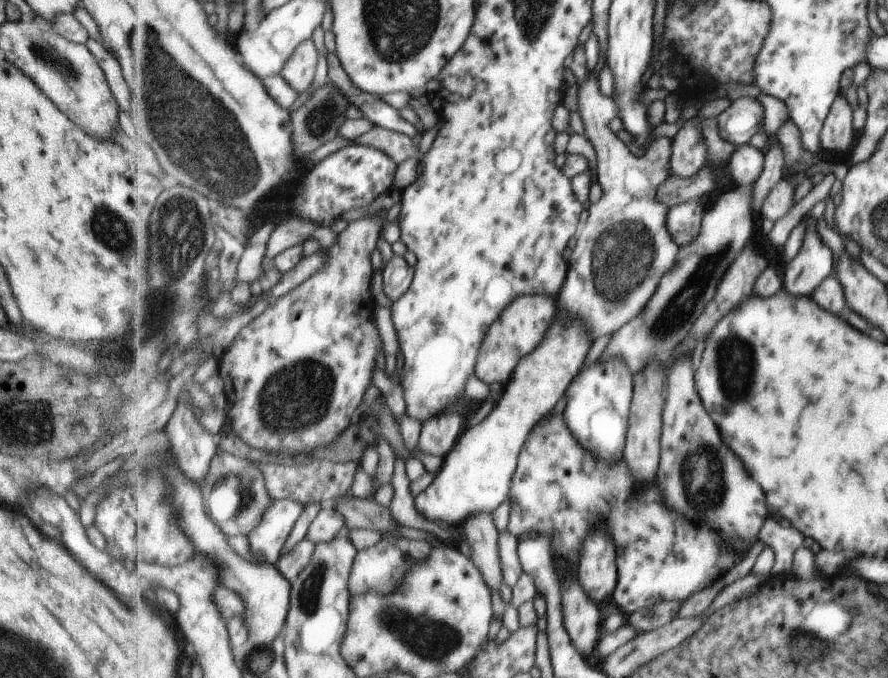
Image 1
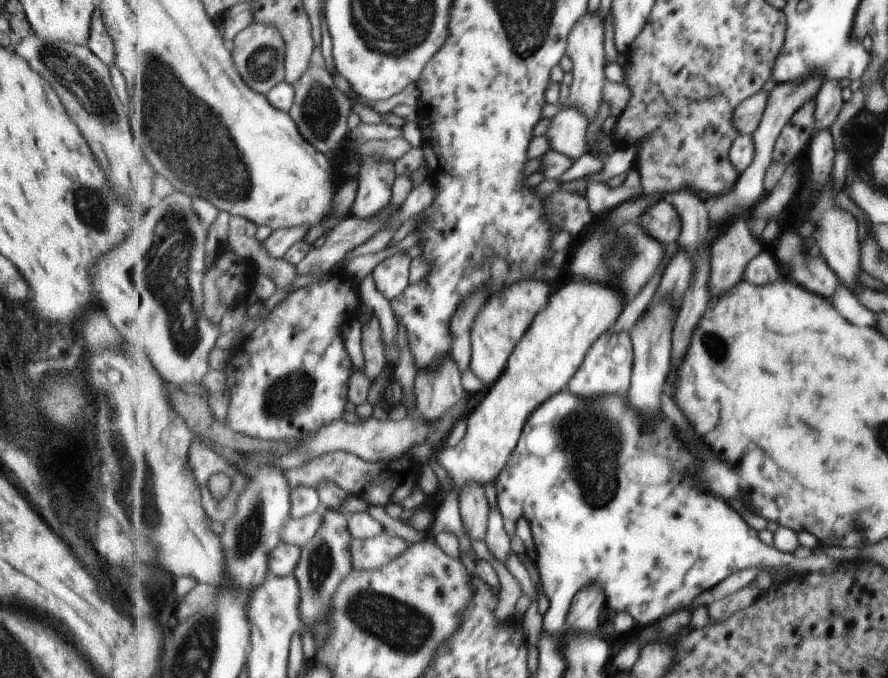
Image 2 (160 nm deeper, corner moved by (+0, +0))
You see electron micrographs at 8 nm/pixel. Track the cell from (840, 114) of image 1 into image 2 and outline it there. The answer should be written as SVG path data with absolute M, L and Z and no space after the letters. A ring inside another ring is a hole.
M837 81L825 82L815 98L813 111L813 128L819 130L830 130L835 118L843 105L843 98L840 96L840 88Z

